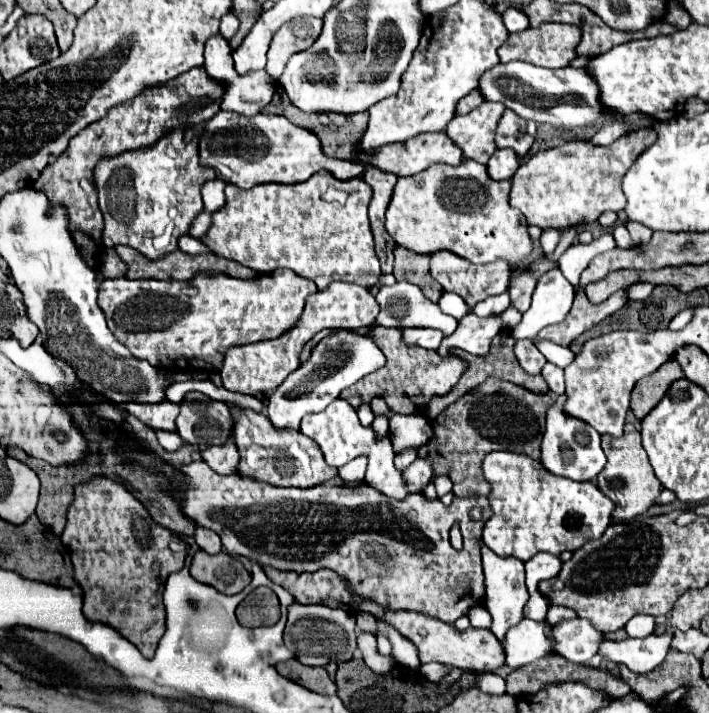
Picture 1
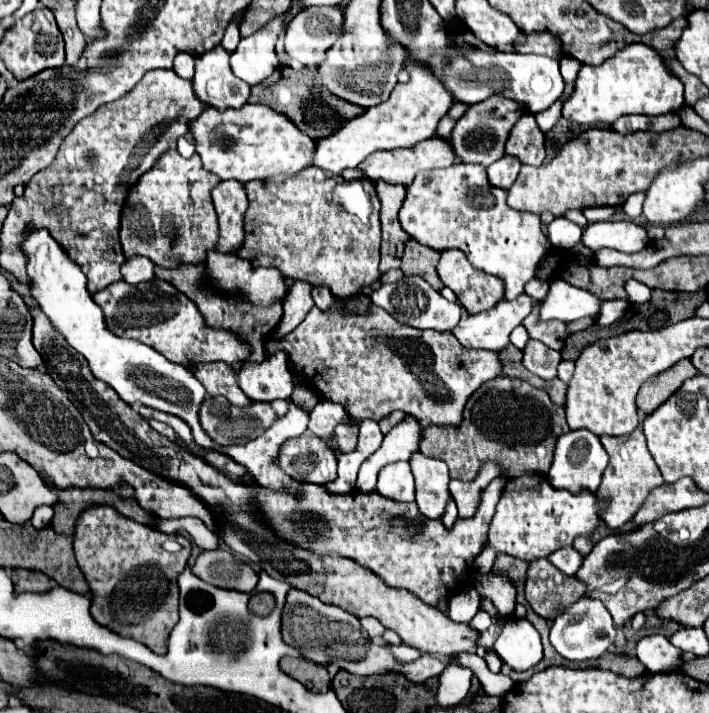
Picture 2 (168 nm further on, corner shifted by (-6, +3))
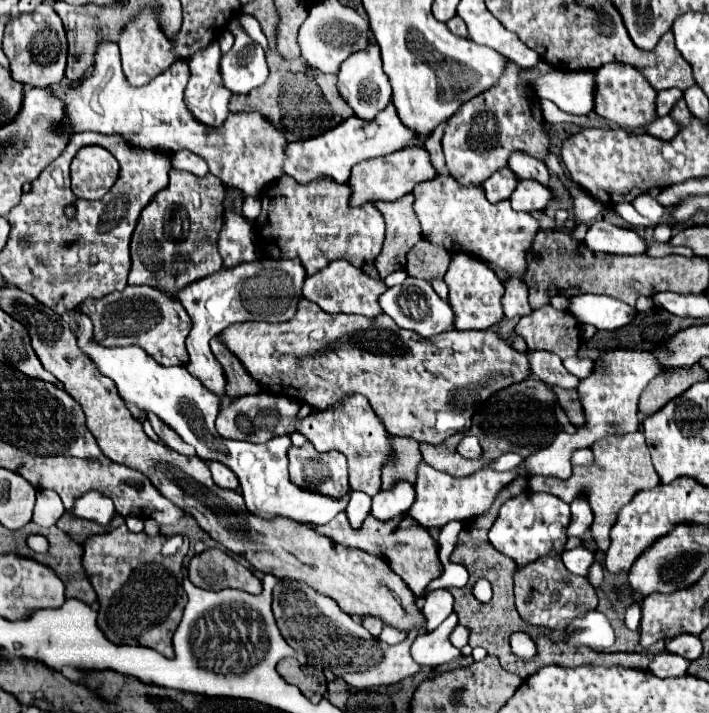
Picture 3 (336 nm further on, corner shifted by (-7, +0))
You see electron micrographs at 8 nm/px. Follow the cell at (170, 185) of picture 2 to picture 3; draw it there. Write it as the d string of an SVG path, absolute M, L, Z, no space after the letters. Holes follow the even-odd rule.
M172 168L170 182L154 194L142 210L130 242L130 284L148 284L170 296L190 282L196 282L222 268L218 254L218 232L224 214L224 184L214 174L194 176Z

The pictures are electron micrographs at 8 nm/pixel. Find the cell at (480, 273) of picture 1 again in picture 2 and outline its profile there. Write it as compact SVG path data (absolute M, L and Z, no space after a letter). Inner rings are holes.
M443 251L437 271L443 285L447 285L457 295L461 307L471 315L487 311L495 307L499 299L503 299L503 281L471 267L463 251Z

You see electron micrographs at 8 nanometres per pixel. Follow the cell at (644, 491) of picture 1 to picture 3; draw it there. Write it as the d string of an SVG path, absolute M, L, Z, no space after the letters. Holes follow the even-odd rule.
M642 432L612 436L612 438L600 438L600 442L592 444L592 452L594 452L596 462L592 466L574 466L572 476L568 480L532 476L528 480L528 486L530 486L530 490L536 490L536 492L554 494L564 502L572 502L572 496L576 496L578 490L588 490L590 506L594 512L592 538L596 540L598 548L606 552L610 546L610 530L616 524L620 508L626 506L634 498L634 494L638 494L640 490L650 490L654 486L658 486L660 476L658 476L656 468L652 466L648 446L644 442Z

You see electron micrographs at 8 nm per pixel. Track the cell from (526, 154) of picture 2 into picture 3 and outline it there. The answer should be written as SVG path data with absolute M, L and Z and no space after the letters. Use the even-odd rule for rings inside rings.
M512 152L510 160L508 160L508 166L512 168L512 172L516 174L518 180L530 178L530 180L538 180L540 184L548 186L550 174L548 174L546 164L540 158L532 156L528 152Z

